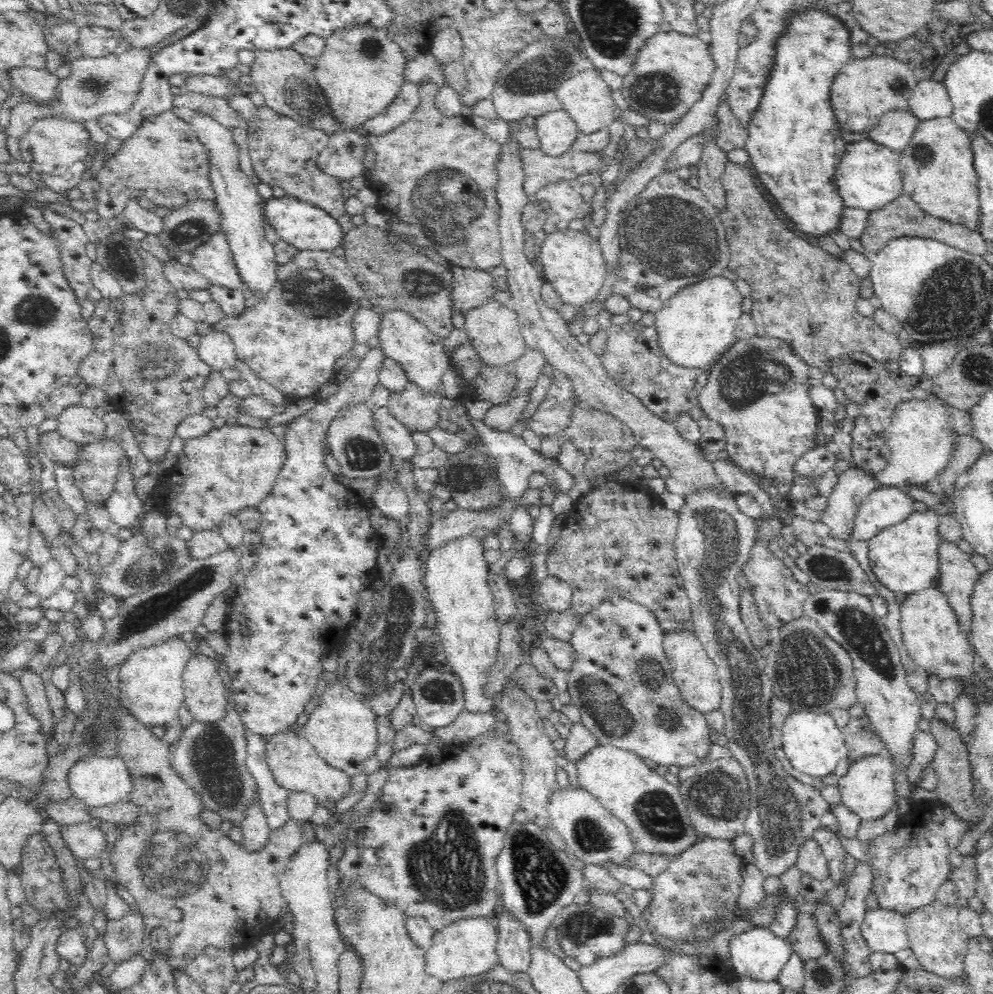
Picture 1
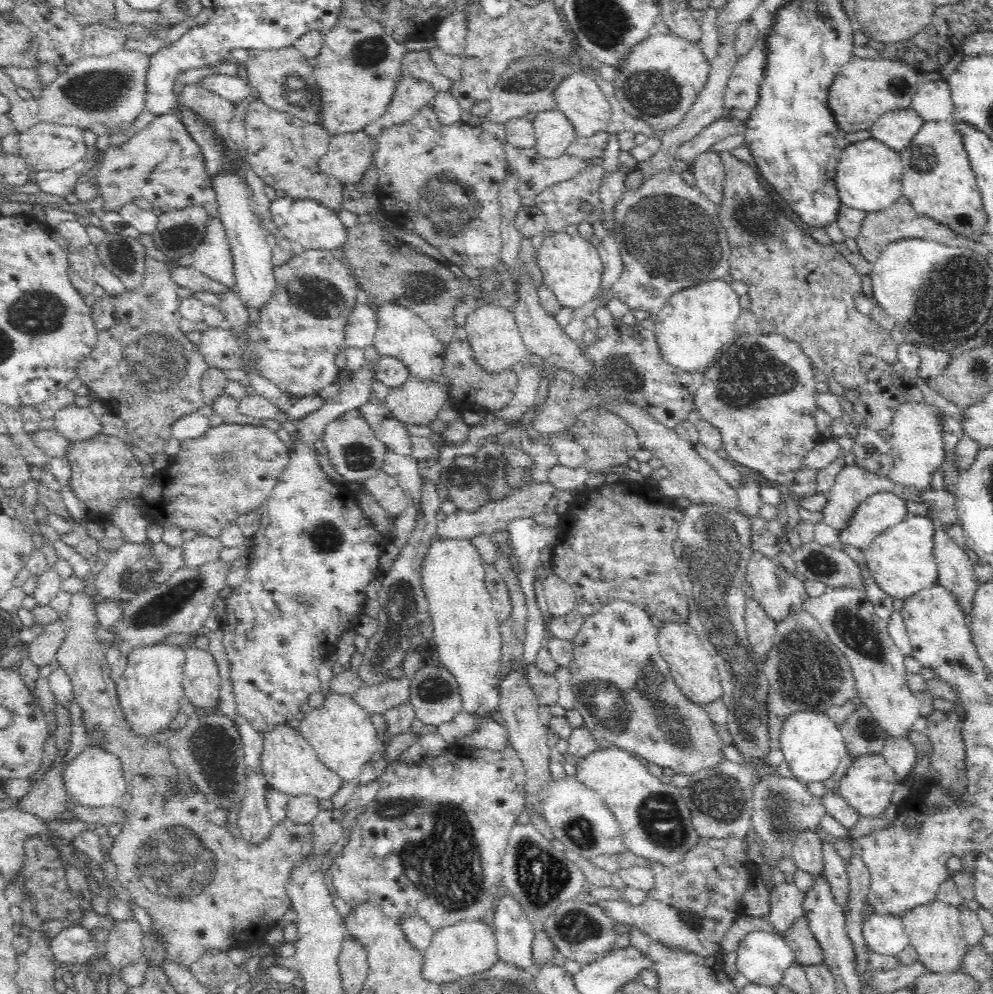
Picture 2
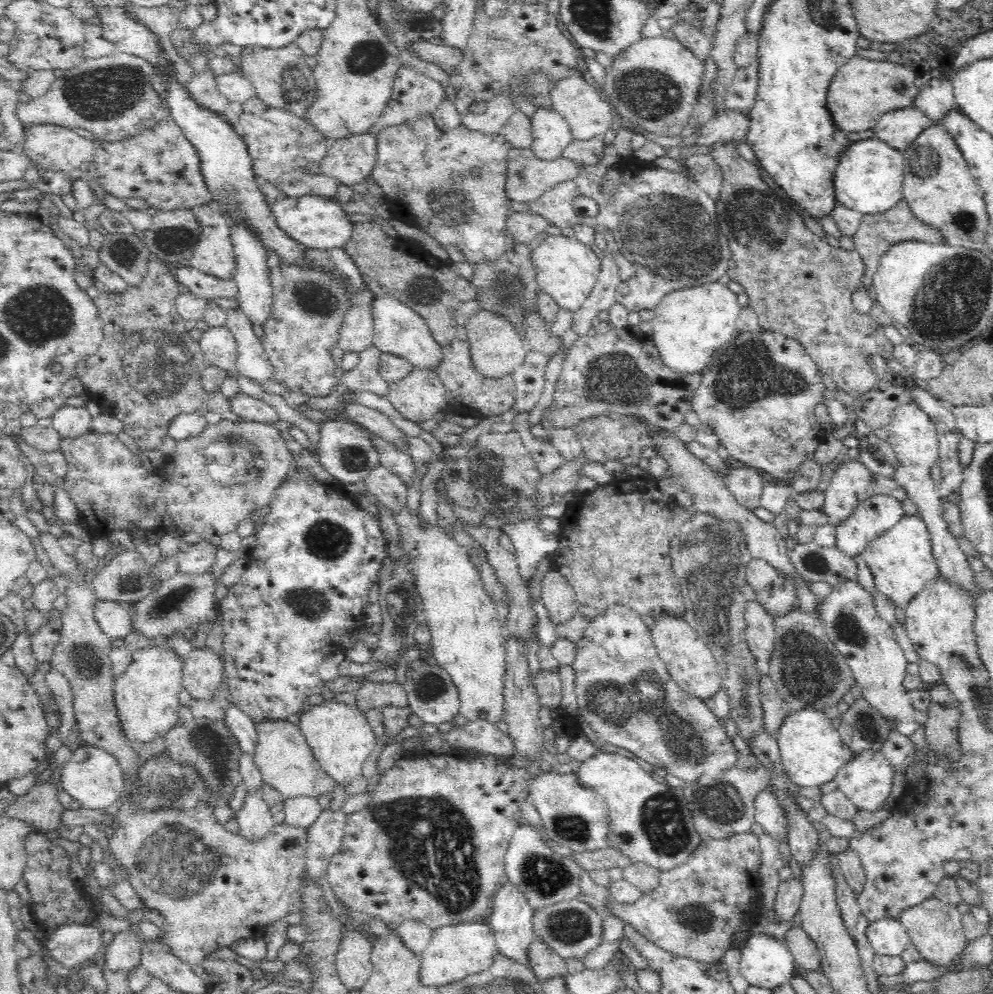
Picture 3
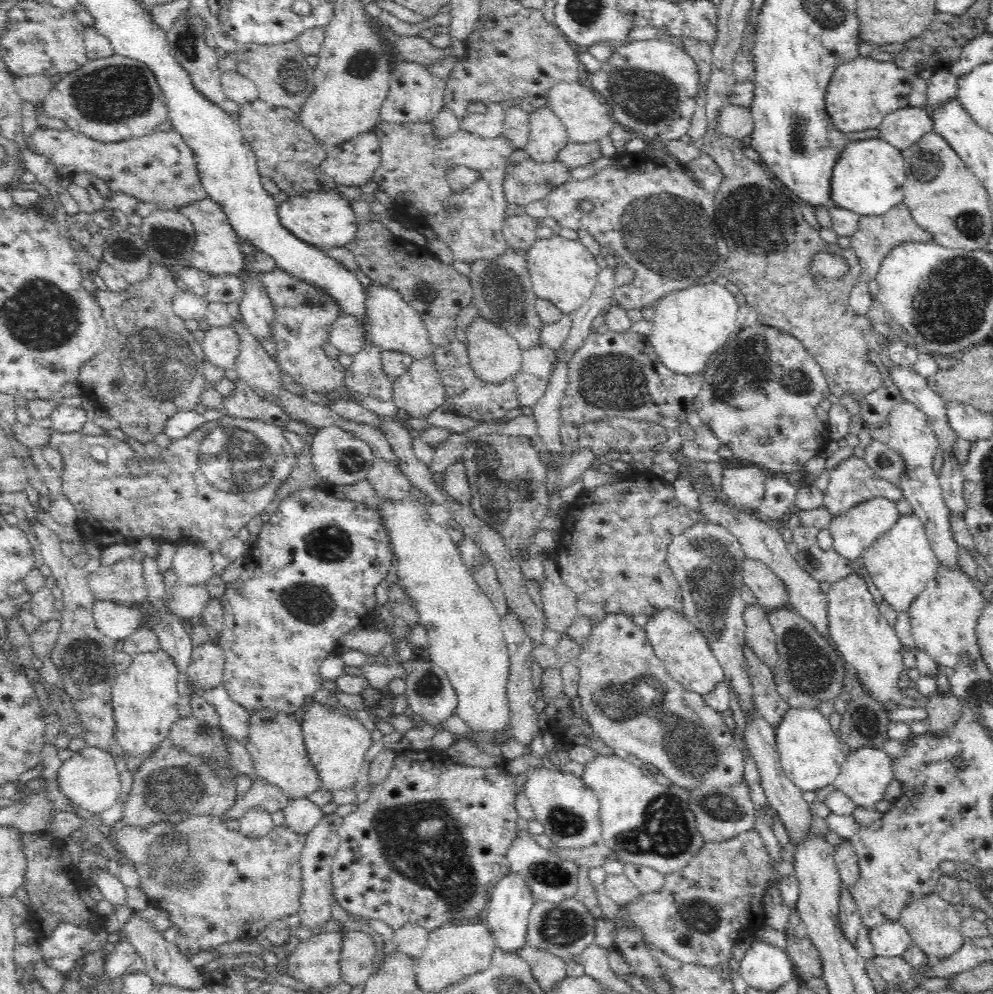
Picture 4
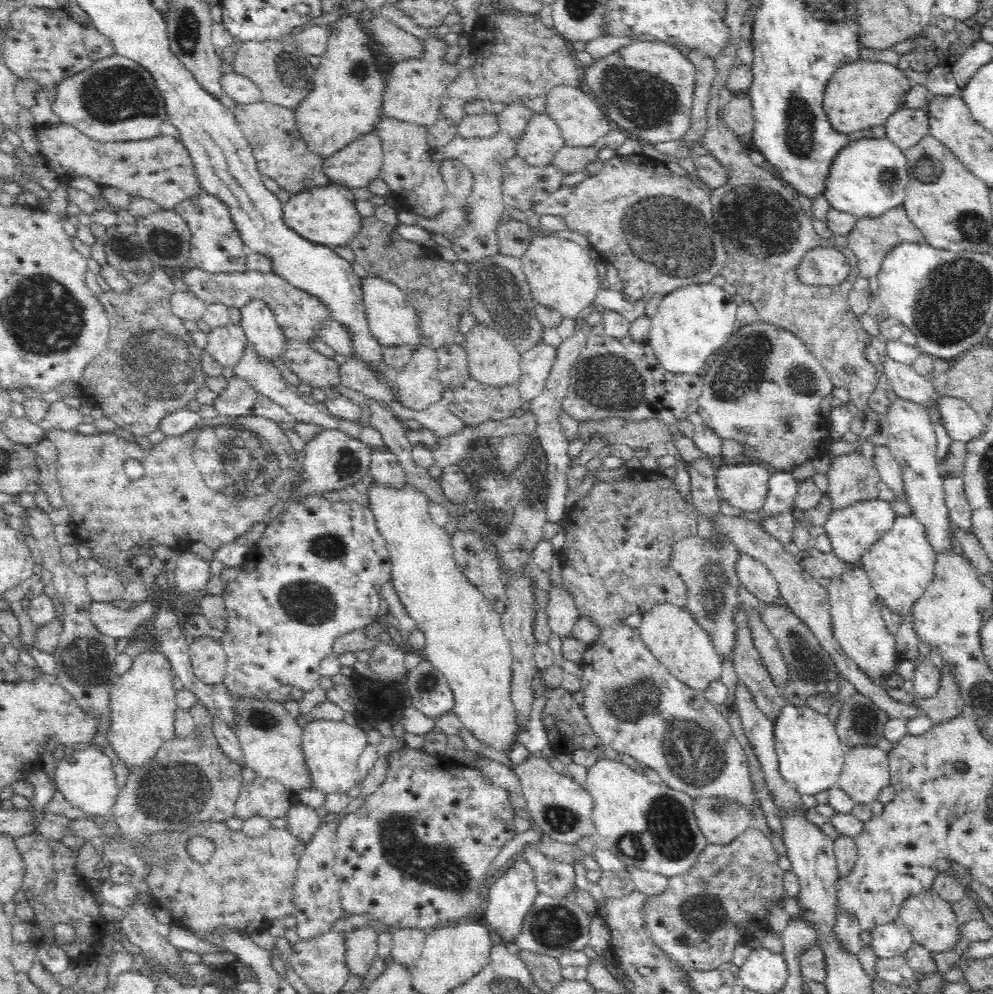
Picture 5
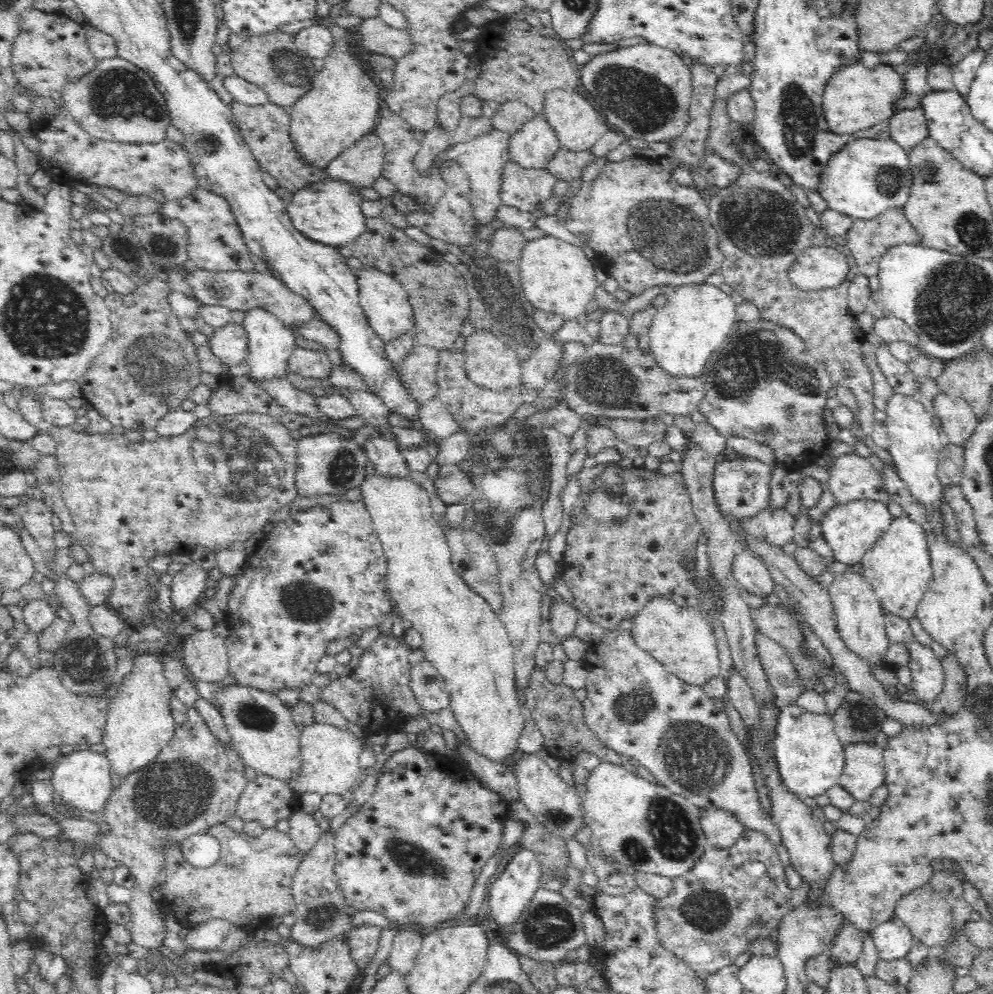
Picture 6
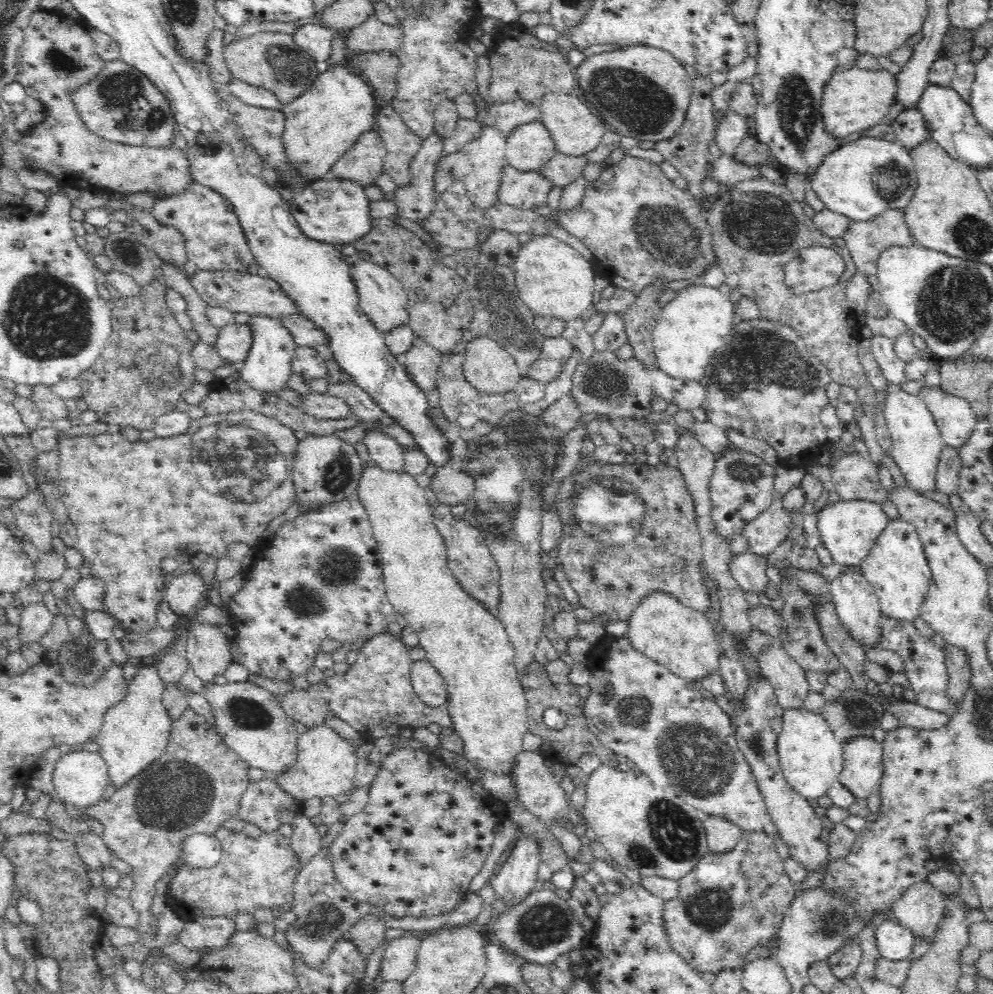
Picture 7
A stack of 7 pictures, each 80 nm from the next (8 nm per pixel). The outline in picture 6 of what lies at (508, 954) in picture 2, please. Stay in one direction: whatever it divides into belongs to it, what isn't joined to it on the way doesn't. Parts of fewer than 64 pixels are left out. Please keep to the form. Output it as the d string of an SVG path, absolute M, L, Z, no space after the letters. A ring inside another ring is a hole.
M520 848L511 858L501 876L490 883L486 900L488 908L485 912L488 912L488 916L501 928L512 928L514 924L518 924L522 912L528 908L528 904L532 902L534 894L540 888L541 876L540 861L537 860L533 852Z

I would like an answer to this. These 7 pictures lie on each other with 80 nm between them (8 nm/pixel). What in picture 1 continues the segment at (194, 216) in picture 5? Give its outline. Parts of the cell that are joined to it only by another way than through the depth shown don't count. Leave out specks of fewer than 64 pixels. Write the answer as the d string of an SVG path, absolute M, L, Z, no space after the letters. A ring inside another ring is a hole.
M223 232L212 234L203 246L192 252L190 266L210 284L231 289L242 289L244 281Z

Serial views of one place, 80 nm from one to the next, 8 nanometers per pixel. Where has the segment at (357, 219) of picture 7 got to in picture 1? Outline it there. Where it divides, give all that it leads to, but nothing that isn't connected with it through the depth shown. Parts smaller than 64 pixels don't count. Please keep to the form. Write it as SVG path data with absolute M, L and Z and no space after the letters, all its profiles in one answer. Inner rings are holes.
M292 196L267 200L263 204L263 218L265 224L269 224L284 242L292 244L298 251L333 251L342 245L346 232L341 223L324 210Z

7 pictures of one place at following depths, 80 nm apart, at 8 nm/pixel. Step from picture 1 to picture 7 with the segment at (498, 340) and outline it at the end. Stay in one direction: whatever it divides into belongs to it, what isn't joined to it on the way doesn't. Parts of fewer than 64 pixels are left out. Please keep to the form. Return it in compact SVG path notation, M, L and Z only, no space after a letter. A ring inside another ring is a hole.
M486 335L467 342L463 371L466 380L478 391L492 394L513 391L524 377L514 355Z

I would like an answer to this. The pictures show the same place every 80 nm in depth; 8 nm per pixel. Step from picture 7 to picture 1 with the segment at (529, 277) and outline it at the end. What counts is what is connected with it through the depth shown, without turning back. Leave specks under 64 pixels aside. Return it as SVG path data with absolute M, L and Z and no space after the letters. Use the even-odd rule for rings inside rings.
M566 227L548 233L541 246L539 259L543 266L543 279L556 287L563 303L577 307L596 298L609 273L609 264L605 261L599 240L592 238L588 231L584 230L571 230Z

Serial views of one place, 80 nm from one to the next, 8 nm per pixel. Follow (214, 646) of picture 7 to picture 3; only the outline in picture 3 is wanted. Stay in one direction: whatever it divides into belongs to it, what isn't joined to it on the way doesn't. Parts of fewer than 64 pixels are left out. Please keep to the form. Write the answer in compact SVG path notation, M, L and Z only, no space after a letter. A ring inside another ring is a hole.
M205 647L188 653L183 669L183 687L193 700L212 700L224 676L223 658Z

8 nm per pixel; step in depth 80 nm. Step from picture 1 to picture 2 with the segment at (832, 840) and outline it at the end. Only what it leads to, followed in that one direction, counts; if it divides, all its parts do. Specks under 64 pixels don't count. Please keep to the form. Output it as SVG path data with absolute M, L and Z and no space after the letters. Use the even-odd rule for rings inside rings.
M826 840L823 843L823 857L824 857L824 879L826 879L829 889L832 891L833 897L837 904L845 908L845 902L849 893L849 877L847 874L846 862L842 860L834 840Z

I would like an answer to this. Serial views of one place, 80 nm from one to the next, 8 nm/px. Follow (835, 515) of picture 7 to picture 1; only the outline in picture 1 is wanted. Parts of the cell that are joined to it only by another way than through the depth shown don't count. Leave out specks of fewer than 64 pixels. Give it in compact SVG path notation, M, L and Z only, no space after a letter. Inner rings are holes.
M878 487L858 508L852 540L867 541L883 528L906 520L914 512L914 497L902 487Z

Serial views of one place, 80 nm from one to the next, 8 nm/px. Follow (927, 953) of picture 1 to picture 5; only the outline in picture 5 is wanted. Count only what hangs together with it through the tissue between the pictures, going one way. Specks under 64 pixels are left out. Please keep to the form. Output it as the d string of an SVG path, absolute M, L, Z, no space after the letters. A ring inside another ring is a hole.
M926 890L910 896L899 910L899 917L913 936L914 943L922 945L929 953L948 952L956 948L960 940L960 924L950 902L944 900L936 891Z

